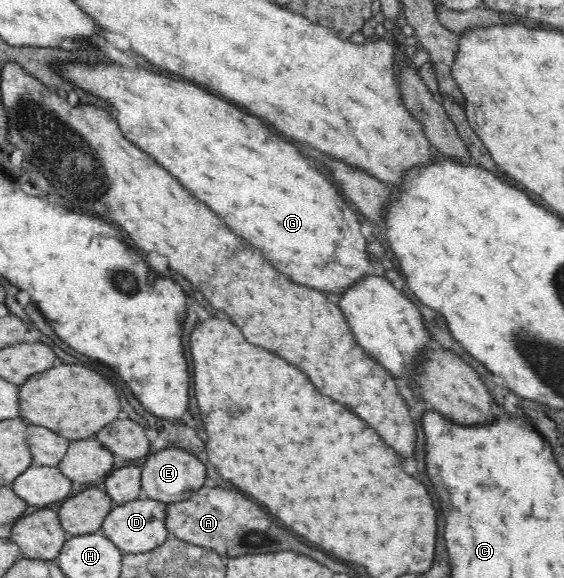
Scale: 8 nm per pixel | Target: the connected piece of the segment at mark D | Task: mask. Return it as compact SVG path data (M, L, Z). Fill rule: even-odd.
M139 498L122 505L114 505L100 523L100 532L115 543L123 553L137 554L151 550L165 542L170 536L164 524L164 502Z

